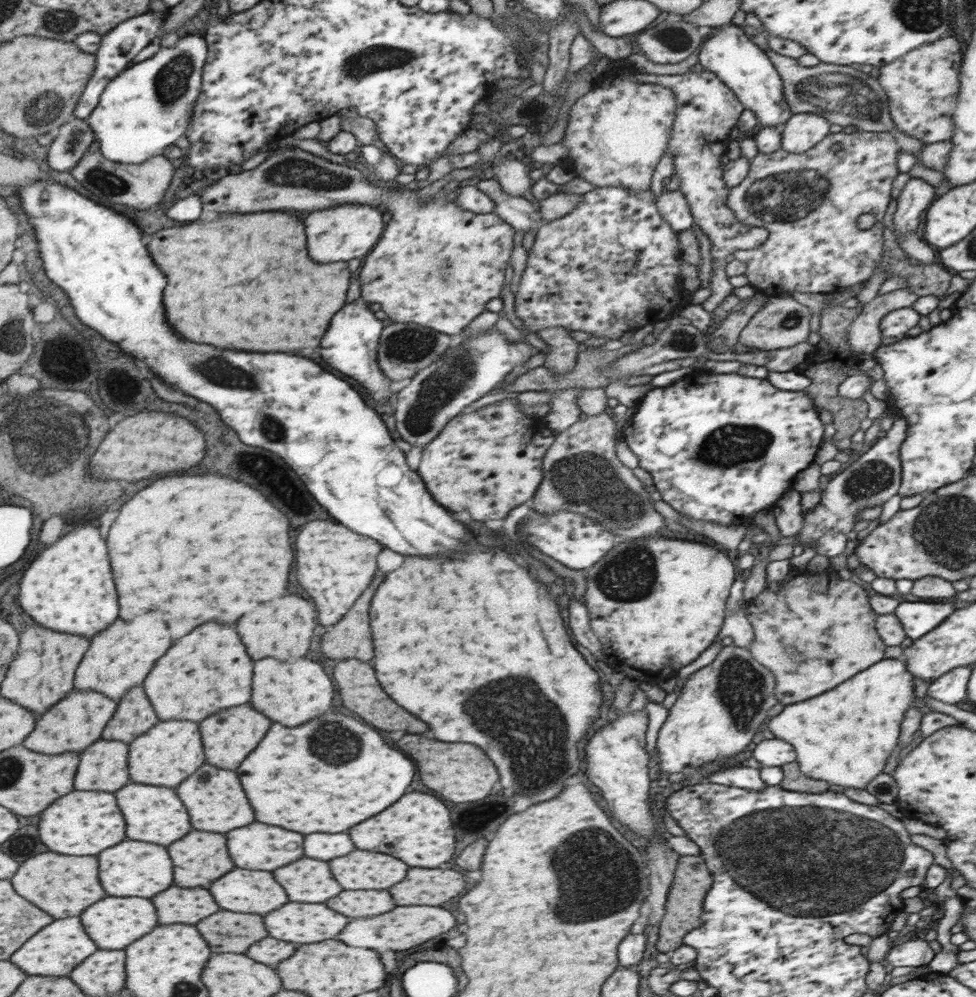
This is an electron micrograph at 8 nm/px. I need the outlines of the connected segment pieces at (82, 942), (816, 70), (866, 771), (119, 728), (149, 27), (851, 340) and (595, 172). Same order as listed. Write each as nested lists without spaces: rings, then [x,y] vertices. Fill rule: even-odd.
[[[72,916],[56,920],[56,924],[44,928],[44,932],[28,940],[28,944],[24,944],[24,948],[20,948],[20,952],[16,952],[16,956],[12,956],[10,960],[16,960],[16,964],[20,964],[20,968],[24,968],[24,972],[28,972],[30,976],[68,976],[80,962],[84,962],[96,950],[98,948],[84,932],[80,918]]]
[[[772,50],[766,51],[766,56],[781,76],[783,95],[792,114],[814,113],[826,117],[826,121],[830,124],[838,124],[842,127],[855,126],[862,132],[891,133],[903,151],[916,155],[916,164],[908,172],[910,176],[923,179],[934,187],[942,185],[945,180],[943,173],[924,166],[920,158],[924,143],[896,128],[889,111],[887,92],[877,78],[860,69],[854,69],[851,65],[819,63],[814,67],[806,67],[798,65],[797,59],[780,55]]]
[[[884,658],[864,672],[858,672],[852,680],[846,680],[844,684],[832,688],[830,692],[798,704],[787,704],[778,716],[768,722],[768,728],[772,734],[776,734],[776,738],[789,742],[796,748],[796,762],[806,776],[844,788],[866,789],[868,783],[884,770],[886,758],[898,744],[904,714],[914,705],[912,677],[913,674],[907,669],[903,659]]]
[[[131,688],[119,702],[120,712],[116,713],[116,720],[108,725],[108,732],[104,733],[104,740],[124,740],[130,744],[138,735],[143,735],[158,723],[159,717],[151,704],[150,698],[146,698],[144,690]]]
[[[149,9],[148,12],[125,20],[123,23],[120,23],[118,27],[114,27],[110,32],[101,35],[102,43],[100,43],[100,48],[95,52],[96,72],[91,76],[87,90],[84,91],[76,107],[75,115],[78,119],[89,118],[91,112],[99,106],[99,100],[102,98],[107,84],[110,83],[112,79],[116,78],[116,76],[120,75],[126,67],[132,64],[132,59],[142,48],[156,40],[159,33],[162,31],[162,26],[160,25],[162,22],[159,15],[160,14],[153,13]]]
[[[907,288],[893,290],[876,297],[863,305],[861,313],[855,317],[848,329],[848,344],[853,353],[873,353],[881,346],[882,335],[879,324],[889,312],[911,307],[919,296]]]
[[[612,60],[608,74],[602,74],[595,80],[591,90],[580,96],[568,112],[568,124],[563,146],[567,146],[568,156],[560,162],[562,167],[573,170],[576,176],[590,182],[594,187],[626,188],[630,192],[646,192],[651,188],[652,173],[656,164],[669,147],[677,102],[675,94],[658,84],[637,82],[630,78],[640,73],[636,68],[627,66],[625,60]]]

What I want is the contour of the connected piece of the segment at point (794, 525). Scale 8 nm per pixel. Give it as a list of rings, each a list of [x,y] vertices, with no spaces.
[[[790,490],[776,502],[774,514],[783,539],[796,538],[800,529],[804,528],[800,495],[796,490]]]

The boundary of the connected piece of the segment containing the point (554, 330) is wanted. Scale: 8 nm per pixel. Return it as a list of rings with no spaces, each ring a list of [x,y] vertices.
[[[554,326],[539,330],[538,335],[548,344],[548,351],[545,352],[546,368],[549,368],[553,375],[566,374],[573,369],[577,361],[578,345],[575,339],[568,335],[570,330],[563,326]]]

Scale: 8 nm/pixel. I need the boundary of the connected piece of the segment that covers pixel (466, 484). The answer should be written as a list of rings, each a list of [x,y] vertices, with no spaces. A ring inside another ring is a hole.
[[[504,398],[486,405],[478,411],[466,411],[454,417],[423,449],[417,473],[438,504],[454,510],[468,512],[474,520],[499,519],[511,521],[514,510],[520,504],[530,503],[543,479],[543,459],[552,440],[544,440],[542,446],[530,446],[531,428],[537,420],[528,418],[515,399]]]

